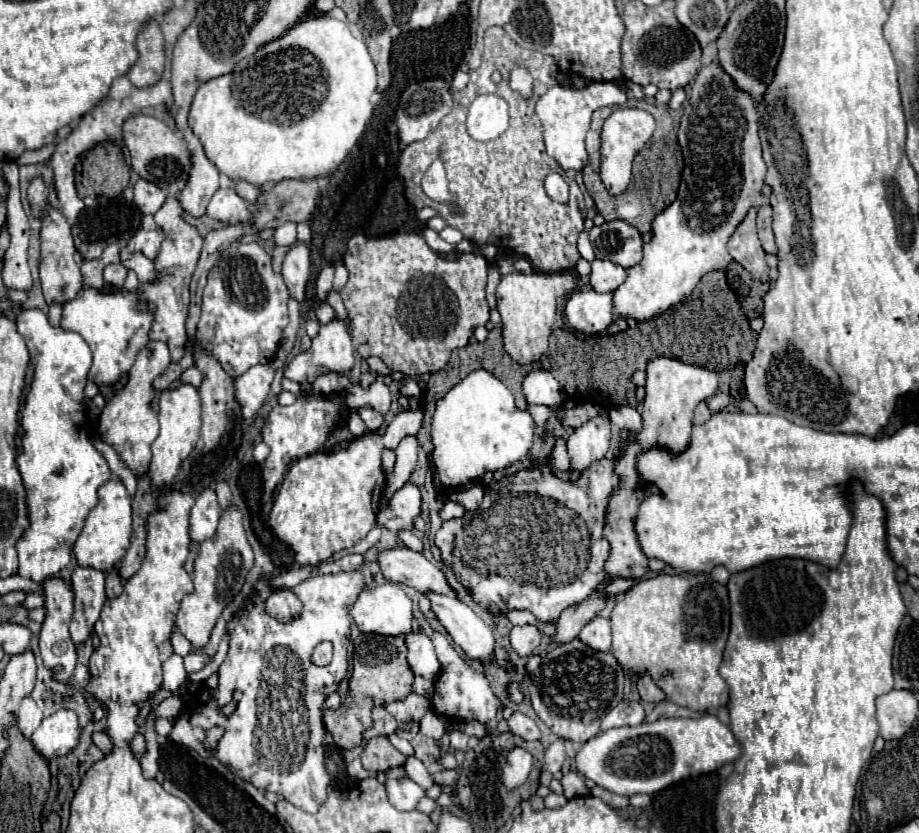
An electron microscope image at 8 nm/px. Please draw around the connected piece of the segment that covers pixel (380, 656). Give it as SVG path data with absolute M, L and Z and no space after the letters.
M359 634L355 638L353 652L353 676L349 682L349 694L341 708L325 710L325 726L333 736L335 746L351 750L363 744L363 732L373 724L371 710L385 706L395 700L403 700L411 694L413 672L407 664L407 644L403 636L381 636L381 634Z

